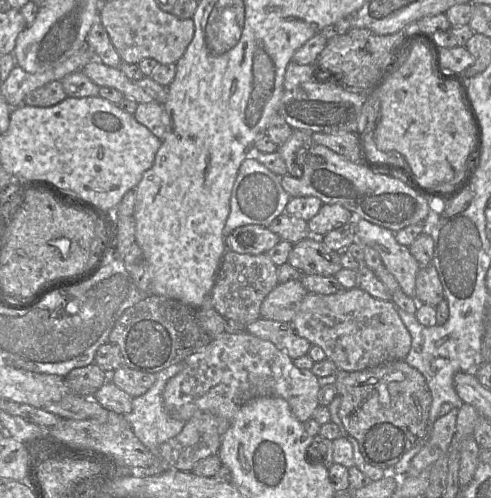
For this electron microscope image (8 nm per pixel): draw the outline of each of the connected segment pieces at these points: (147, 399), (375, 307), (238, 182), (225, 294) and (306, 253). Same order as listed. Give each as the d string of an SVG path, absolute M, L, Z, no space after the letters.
M184 360L161 370L157 373L156 381L150 389L143 395L133 398L132 411L124 416L126 416L126 419L130 423L135 436L155 455L155 462L146 468L131 468L129 470L125 470L126 474L134 476L154 476L159 475L168 469L166 464L159 457L159 447L170 438L178 435L181 432L185 421L174 419L167 413L163 403L163 391L167 381L180 372L183 367Z
M359 287L324 295L307 293L290 323L295 332L324 351L338 370L353 372L405 360L412 338L394 302L371 296Z
M253 157L241 164L230 197L230 212L223 232L226 237L234 229L248 224L268 226L277 216L285 212L290 195L281 185L282 176L276 175Z
M227 250L222 258L211 294L212 308L227 320L243 326L260 318L265 297L277 286L277 267L266 253L239 254Z
M310 235L293 245L288 263L303 275L334 276L340 269L339 252L329 249L321 238Z

